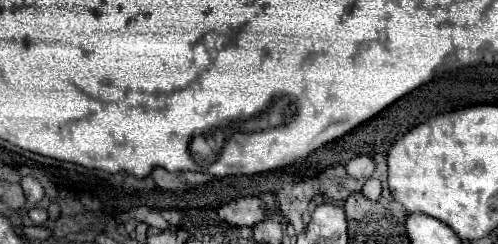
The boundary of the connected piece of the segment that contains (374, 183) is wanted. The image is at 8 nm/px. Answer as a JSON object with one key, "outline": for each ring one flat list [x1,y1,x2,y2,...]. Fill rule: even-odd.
{"outline":[[368,178,362,186,362,194,368,200,376,200,380,196,380,192,382,192,382,186,380,186,380,180,376,180,376,178]]}

